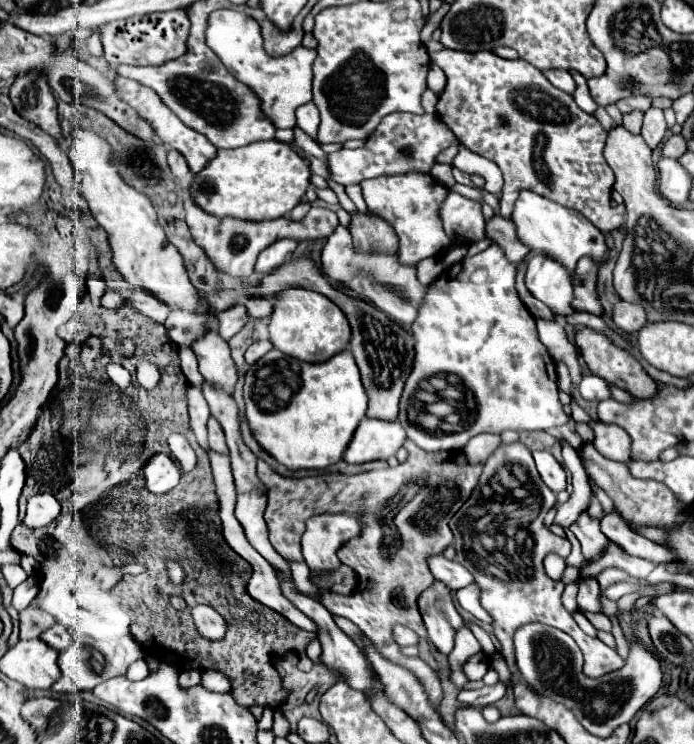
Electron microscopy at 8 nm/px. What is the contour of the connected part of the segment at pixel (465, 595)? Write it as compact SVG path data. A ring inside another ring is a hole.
M471 584L471 586L467 586L467 588L463 588L463 590L457 592L457 600L459 600L459 604L461 604L467 612L471 612L477 620L487 622L487 624L493 624L493 616L481 606L479 594L481 594L481 588L479 588L477 584Z

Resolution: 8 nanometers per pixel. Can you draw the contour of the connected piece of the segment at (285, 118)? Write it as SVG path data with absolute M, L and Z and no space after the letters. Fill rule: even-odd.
M215 10L211 12L207 20L207 46L219 56L219 60L225 64L225 68L243 84L255 90L255 94L261 98L263 112L275 128L295 128L295 110L307 102L311 102L311 80L313 80L313 62L317 56L317 50L297 46L291 54L283 58L271 58L263 50L263 38L259 24L235 10Z

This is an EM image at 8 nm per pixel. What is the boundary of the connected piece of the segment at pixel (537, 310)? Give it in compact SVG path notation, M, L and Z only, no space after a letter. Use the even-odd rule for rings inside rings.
M517 266L517 292L519 292L519 298L523 300L523 304L529 308L529 312L537 318L537 320L555 320L555 314L539 300L535 300L531 296L531 292L527 292L525 284L523 284L523 278L525 278L525 272L521 272L521 266Z

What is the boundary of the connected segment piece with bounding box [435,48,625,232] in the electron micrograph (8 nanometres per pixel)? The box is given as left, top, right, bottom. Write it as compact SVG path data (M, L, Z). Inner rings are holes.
M445 48L441 52L435 52L435 62L447 76L447 86L437 102L437 116L451 128L461 144L501 168L505 178L501 192L503 218L511 218L515 200L519 198L521 190L531 190L557 204L575 208L603 232L611 232L623 224L625 208L611 206L611 188L615 176L611 176L611 168L607 168L603 160L603 144L607 132L595 116L583 112L575 104L571 94L563 94L551 86L551 82L537 66L521 58L505 60L487 50L459 52Z

